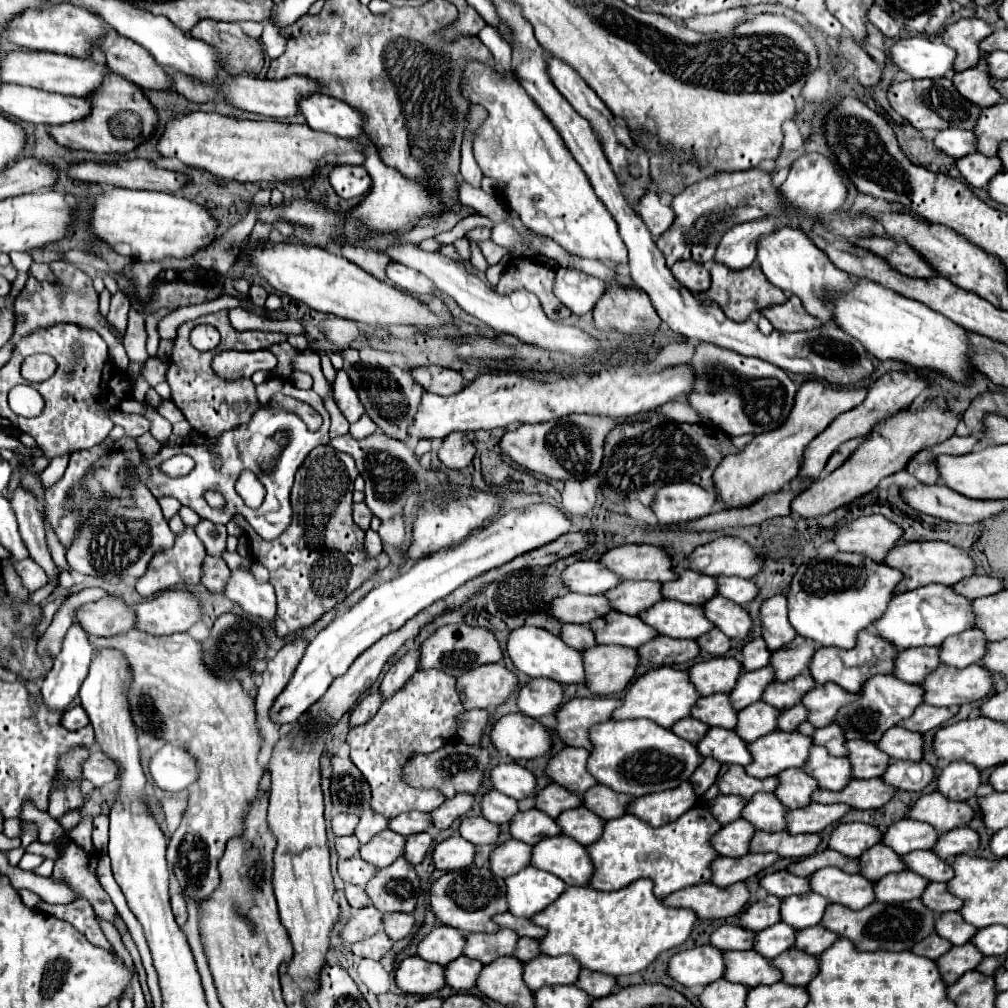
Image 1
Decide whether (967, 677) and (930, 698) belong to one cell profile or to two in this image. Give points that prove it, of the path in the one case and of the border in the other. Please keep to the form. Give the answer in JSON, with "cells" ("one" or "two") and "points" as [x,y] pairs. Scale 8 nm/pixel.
{"cells":"one","points":[[949,689]]}

